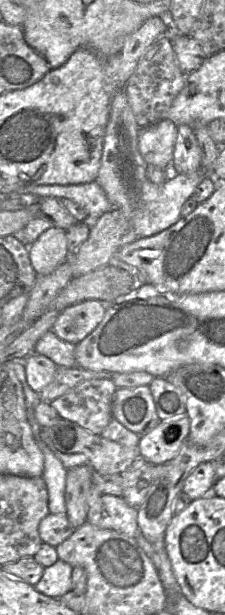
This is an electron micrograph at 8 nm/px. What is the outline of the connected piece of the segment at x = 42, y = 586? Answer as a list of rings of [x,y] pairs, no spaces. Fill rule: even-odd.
[[[58,559],[53,565],[44,568],[43,575],[34,588],[46,596],[59,598],[73,590],[72,569],[69,563]]]

